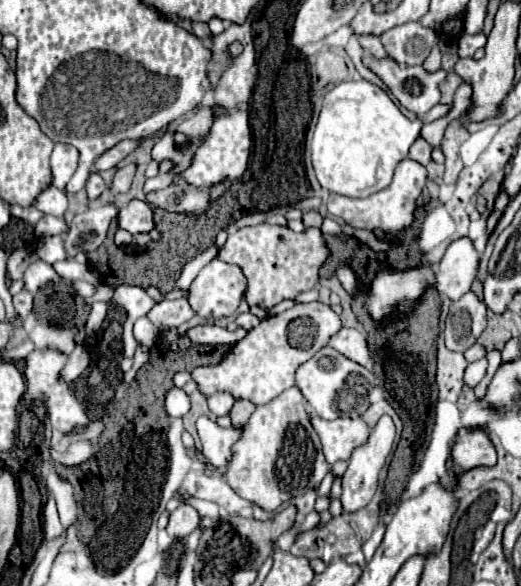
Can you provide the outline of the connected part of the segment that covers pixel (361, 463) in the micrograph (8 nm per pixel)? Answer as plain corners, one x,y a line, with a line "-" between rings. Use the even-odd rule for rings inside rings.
381,416
379,422
373,426
371,430
371,436
369,436
369,442
365,446
359,446
351,460
349,460
349,466
343,474
343,480
341,480
341,486
343,486
343,492
341,492
341,504
343,504
343,512
357,512
361,508
365,508
375,490
377,490
377,480
379,480
379,472
391,452
391,446
393,446
393,440
395,440
395,424
389,416

